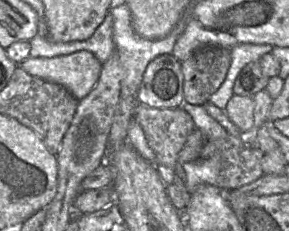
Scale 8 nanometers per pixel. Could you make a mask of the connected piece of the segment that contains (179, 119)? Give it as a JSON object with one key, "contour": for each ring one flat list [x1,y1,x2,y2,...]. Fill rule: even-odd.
{"contour":[[138,104,134,118,142,127,148,146,154,153,155,165,158,168,174,169,173,184,182,191,187,191,186,174,182,166,178,164,177,157,188,137,196,129,192,116,182,106,176,108,154,108]]}

